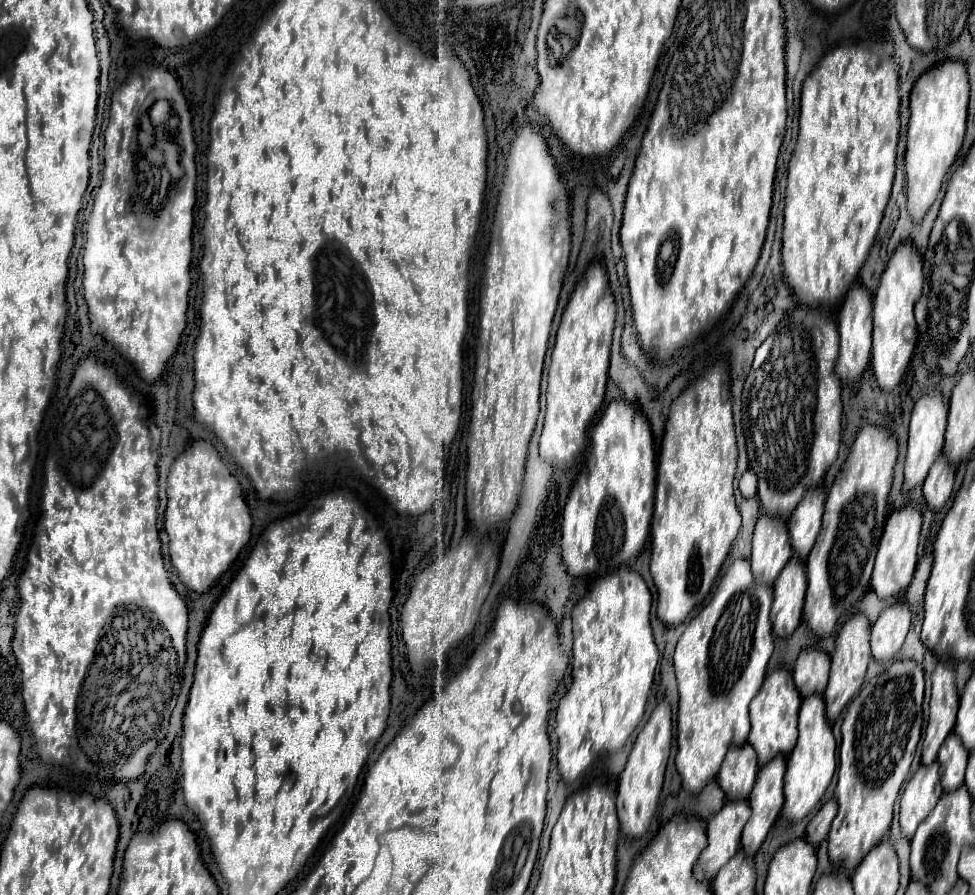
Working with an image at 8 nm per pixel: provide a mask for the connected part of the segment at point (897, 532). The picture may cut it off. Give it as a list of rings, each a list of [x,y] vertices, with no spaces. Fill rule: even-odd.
[[[904,507],[898,511],[892,511],[892,515],[886,521],[884,535],[878,545],[878,555],[876,555],[876,565],[872,573],[870,587],[880,599],[890,599],[902,595],[908,585],[912,583],[912,575],[916,569],[918,561],[918,541],[920,541],[920,527],[922,527],[922,515],[914,507]]]

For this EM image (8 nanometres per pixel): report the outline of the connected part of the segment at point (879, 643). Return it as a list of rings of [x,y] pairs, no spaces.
[[[896,603],[884,609],[872,627],[872,657],[878,663],[890,661],[902,647],[910,629],[910,609],[904,603]]]

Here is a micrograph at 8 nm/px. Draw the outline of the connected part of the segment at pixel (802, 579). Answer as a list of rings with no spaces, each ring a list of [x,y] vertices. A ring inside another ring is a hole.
[[[794,555],[784,567],[784,573],[774,583],[774,603],[772,603],[772,631],[778,637],[790,637],[800,625],[802,605],[806,595],[806,571],[804,563]]]

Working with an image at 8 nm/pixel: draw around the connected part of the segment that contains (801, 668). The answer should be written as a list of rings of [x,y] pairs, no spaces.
[[[802,651],[794,665],[794,683],[800,695],[810,697],[812,693],[824,693],[828,685],[828,671],[830,657],[824,651]]]

